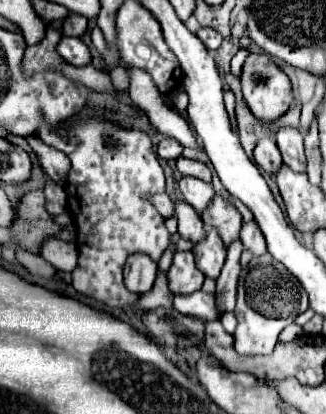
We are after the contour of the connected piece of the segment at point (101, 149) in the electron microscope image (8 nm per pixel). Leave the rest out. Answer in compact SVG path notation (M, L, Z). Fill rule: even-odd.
M79 120L79 124L69 130L69 136L55 136L49 124L41 124L37 130L37 138L65 152L71 160L71 170L67 174L67 212L71 214L77 230L75 244L79 248L79 264L73 270L73 288L83 292L111 308L129 308L139 300L139 294L131 294L123 286L123 264L129 254L145 252L155 262L159 262L163 250L169 246L169 232L165 228L165 218L155 210L149 202L149 196L165 192L165 174L159 158L153 150L151 136L141 130L129 130L115 126L107 120Z

